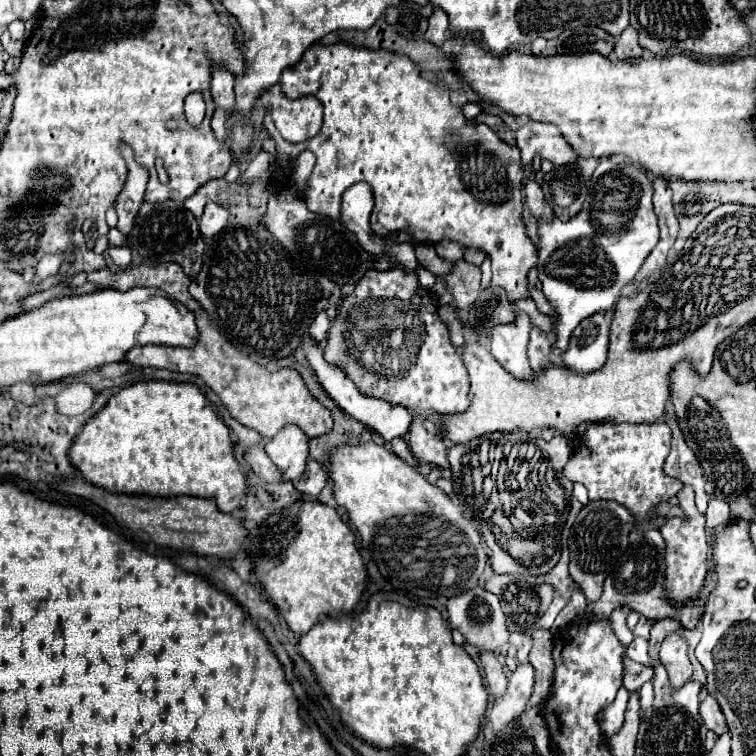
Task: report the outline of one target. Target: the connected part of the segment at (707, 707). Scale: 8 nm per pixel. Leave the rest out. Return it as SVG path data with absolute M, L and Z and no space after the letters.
M705 694L701 698L701 718L705 722L705 726L709 730L713 730L717 736L721 736L723 732L727 732L727 724L725 724L725 716L717 704L717 700L709 694Z

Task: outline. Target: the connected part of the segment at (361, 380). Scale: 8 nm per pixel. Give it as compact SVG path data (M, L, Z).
M403 268L367 272L355 292L339 304L337 316L331 320L325 360L339 364L339 368L343 368L347 376L355 380L359 390L367 392L367 396L383 398L395 406L429 410L441 416L469 408L469 374L461 354L449 340L447 326L437 316L435 298L431 296L431 290L419 286L415 274L407 274Z

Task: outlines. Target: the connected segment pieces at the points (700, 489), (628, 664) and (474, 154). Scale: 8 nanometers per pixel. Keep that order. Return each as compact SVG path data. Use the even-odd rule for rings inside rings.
M667 414L663 418L671 426L671 432L673 432L671 452L669 452L667 460L665 460L663 472L667 476L677 478L683 484L691 484L695 488L695 494L697 494L697 510L703 514L707 510L707 502L709 502L709 494L705 492L703 468L701 468L699 460L695 458L695 454L691 452L691 448L685 444L683 434L681 434L677 422L671 416L667 416Z
M624 657L624 676L623 686L629 690L629 692L637 692L643 682L649 682L651 680L651 668L643 666L628 657Z
M337 42L337 44L331 44L331 46L323 46L323 44L313 44L307 48L307 52L303 54L301 62L297 62L295 66L289 66L283 70L281 74L281 80L279 80L279 86L283 90L283 96L287 96L289 100L297 100L299 96L315 96L323 108L325 108L325 114L323 114L323 126L321 126L321 132L301 144L291 144L287 142L275 128L273 120L271 120L271 114L265 114L265 128L269 126L269 134L275 138L277 142L277 170L281 174L285 174L285 164L291 162L291 148L293 152L303 152L303 150L311 150L315 156L317 156L317 164L313 168L313 174L309 178L309 186L307 190L303 192L303 202L307 204L307 208L311 212L315 212L315 192L319 192L319 208L321 210L327 210L331 212L329 216L337 218L339 216L339 206L341 206L341 196L343 192L357 184L357 182L367 182L371 184L373 188L373 194L375 194L375 208L373 208L373 214L371 214L371 228L373 232L377 232L379 236L387 236L391 232L407 232L411 234L417 242L439 242L441 238L449 238L449 240L457 240L459 244L467 246L467 248L477 248L477 250L483 250L491 262L493 262L493 276L495 280L491 280L491 286L501 286L505 292L507 292L507 298L511 302L515 302L517 298L525 298L529 296L527 292L527 272L535 266L535 244L527 238L525 234L525 224L523 224L523 218L521 218L521 210L523 210L523 194L521 194L521 186L523 186L523 178L525 178L525 172L521 170L521 162L519 162L519 150L517 146L509 146L505 144L503 140L499 140L499 136L487 126L487 124L477 124L475 120L467 120L461 112L459 106L451 104L451 90L449 88L441 88L439 84L435 82L429 82L421 76L421 70L417 64L413 64L407 56L403 54L395 54L395 52L387 52L387 50L369 50L369 48L353 48L351 44L343 44L343 42ZM315 182L335 182L335 184L327 184L327 186L319 186L319 190L315 190Z

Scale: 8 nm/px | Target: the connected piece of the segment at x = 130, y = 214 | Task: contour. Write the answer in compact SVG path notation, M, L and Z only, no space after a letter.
M133 162L129 164L129 178L127 178L127 184L123 186L123 192L119 194L119 200L115 204L115 210L119 214L119 222L117 222L117 228L129 238L131 236L131 230L133 230L133 224L135 224L135 218L137 218L137 212L143 204L143 194L145 194L145 188L147 188L147 182L149 182L149 172L145 166Z

